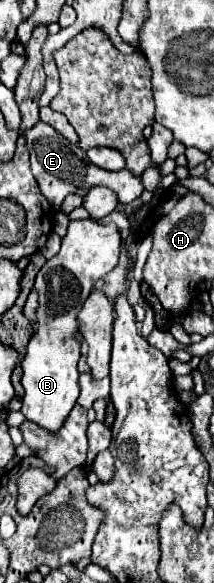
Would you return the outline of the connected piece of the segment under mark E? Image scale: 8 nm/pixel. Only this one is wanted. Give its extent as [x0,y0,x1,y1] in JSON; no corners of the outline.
[23,122,143,210]

